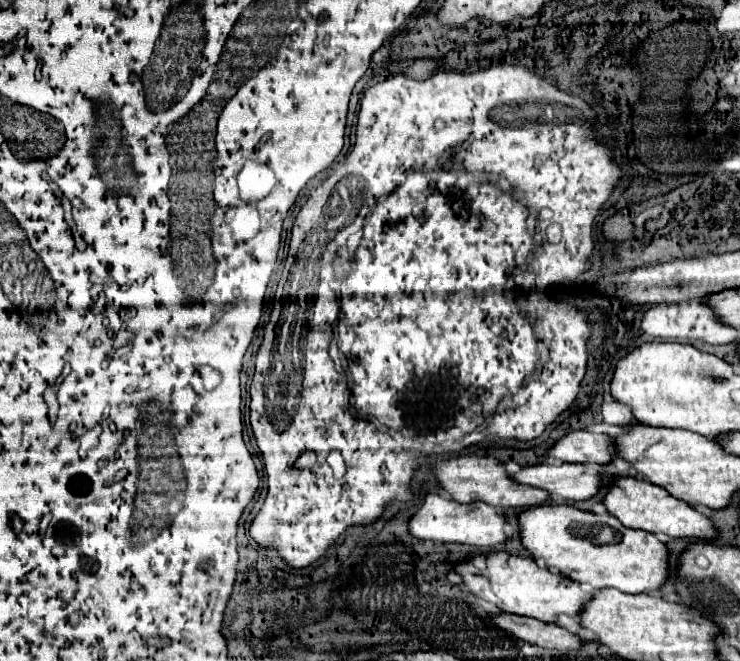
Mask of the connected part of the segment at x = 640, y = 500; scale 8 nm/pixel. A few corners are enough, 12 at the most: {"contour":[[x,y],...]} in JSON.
{"contour":[[619,478],[605,506],[623,526],[669,538],[717,538],[691,504]]}

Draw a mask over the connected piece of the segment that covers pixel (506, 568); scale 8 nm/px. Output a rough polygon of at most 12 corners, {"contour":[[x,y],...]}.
{"contour":[[491,552],[455,566],[463,586],[509,614],[557,622],[593,594],[531,556]]}

